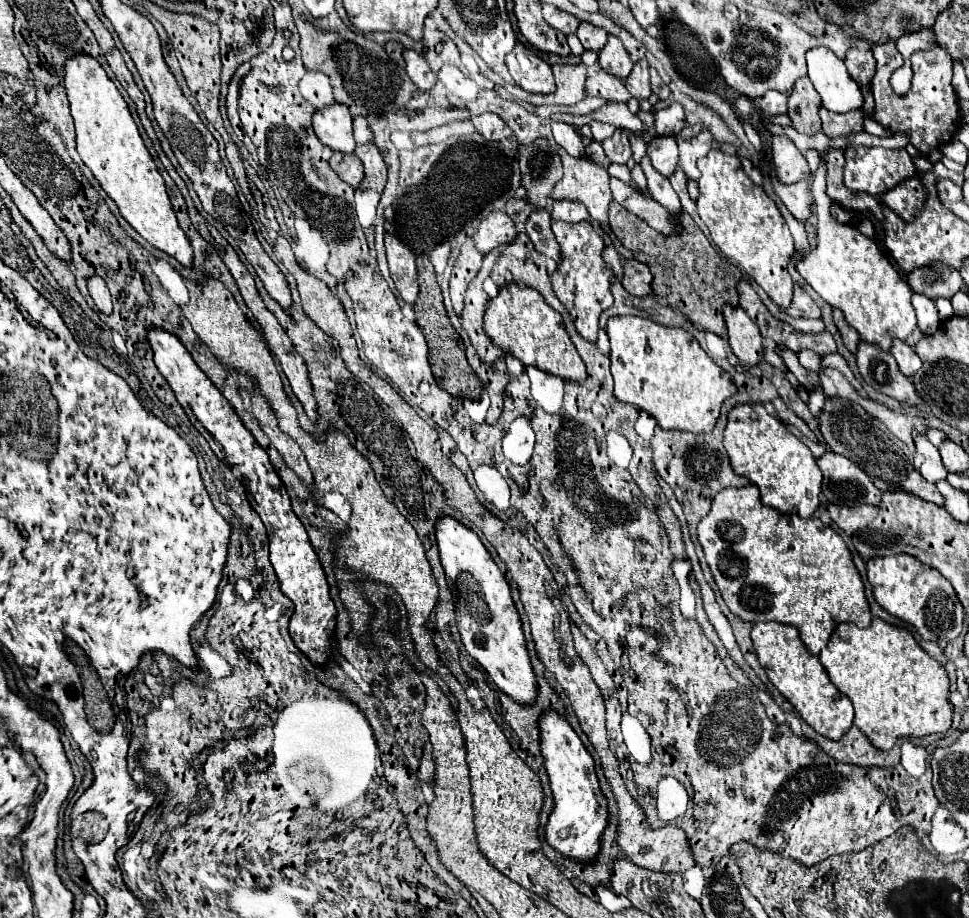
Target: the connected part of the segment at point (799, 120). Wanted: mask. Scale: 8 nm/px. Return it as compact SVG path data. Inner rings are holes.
M808 77L798 79L792 93L788 95L788 109L790 109L788 115L792 119L794 129L806 135L821 132L821 119L818 117L820 107L820 95L816 95L816 89L812 87L810 79Z

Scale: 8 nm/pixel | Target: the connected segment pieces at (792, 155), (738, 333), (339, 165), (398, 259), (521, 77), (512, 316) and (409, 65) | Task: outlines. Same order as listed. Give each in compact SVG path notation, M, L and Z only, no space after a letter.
M786 135L772 137L772 163L776 167L778 179L786 185L798 183L802 179L808 181L812 175L808 161Z
M726 305L722 309L726 329L728 329L728 343L732 347L732 353L744 363L744 365L756 365L762 357L762 335L756 327L756 323L746 315L746 311L738 305Z
M334 151L334 155L330 157L328 163L340 175L340 179L344 179L348 185L358 189L362 177L364 177L364 167L356 155L344 155L340 151Z
M386 233L384 241L386 241L386 257L388 257L394 285L398 289L400 297L406 303L414 305L414 301L418 297L418 273L416 273L414 253L390 233Z
M516 43L516 47L506 55L506 67L514 83L522 89L530 93L554 91L554 75L550 65L522 43Z
M516 283L500 287L500 293L490 299L490 305L486 309L484 331L498 347L520 359L524 367L540 363L542 371L576 383L584 383L588 377L586 365L580 359L574 343L570 341L560 313L554 311L532 287L520 287Z
M404 49L404 61L406 61L406 71L408 71L410 79L416 83L418 89L428 91L434 87L436 75L432 73L430 65L426 63L426 59L420 53L416 53L412 49Z

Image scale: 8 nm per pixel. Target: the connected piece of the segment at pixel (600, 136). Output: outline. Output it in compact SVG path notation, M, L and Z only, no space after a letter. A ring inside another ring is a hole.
M592 121L592 133L594 133L594 141L602 143L604 139L608 139L612 133L614 133L614 127L612 125L604 125L604 123L598 123L598 121Z

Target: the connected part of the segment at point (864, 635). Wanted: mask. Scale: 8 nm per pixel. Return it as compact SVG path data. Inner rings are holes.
M874 619L870 627L856 627L854 623L840 623L840 625L836 627L836 631L832 633L832 637L830 637L826 649L820 653L820 663L822 663L824 669L828 671L830 681L832 681L846 697L850 697L850 701L854 703L854 711L856 711L854 725L860 727L860 731L862 731L878 749L892 749L892 747L896 745L896 741L902 739L902 737L924 737L924 735L930 735L930 733L942 733L942 731L948 731L950 725L952 725L952 705L950 705L950 701L948 701L948 695L950 695L950 679L948 679L948 673L946 673L946 669L944 669L934 657L930 657L930 655L918 645L918 641L914 639L914 635L912 635L908 629L904 629L904 627L894 627L894 625L890 625L890 623L882 621L882 619Z

